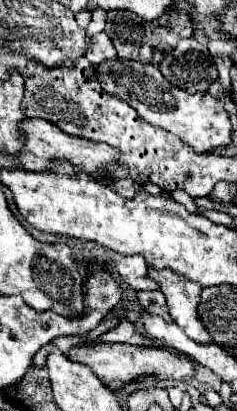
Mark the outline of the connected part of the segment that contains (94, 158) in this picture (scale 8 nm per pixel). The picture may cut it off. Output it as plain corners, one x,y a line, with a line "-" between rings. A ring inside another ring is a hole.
24,119
20,123
22,127
22,133
26,137
20,153
16,155
18,157
18,165
26,171
44,171
50,161
56,161
56,159
64,159
68,163
72,163
76,167
76,171
84,171
92,177
98,177
100,169
110,165
114,159
116,159
116,149
112,149
110,145
104,145
104,143
98,143
98,141
88,141
88,139
78,139
78,137
70,137
66,135
62,129
58,129
56,125
48,123
48,121
40,121
40,119

